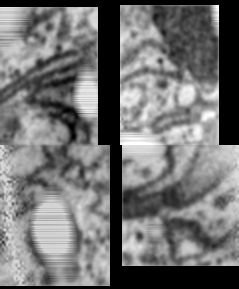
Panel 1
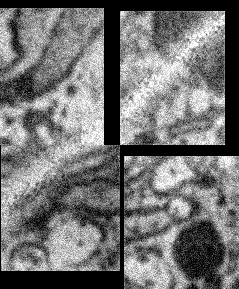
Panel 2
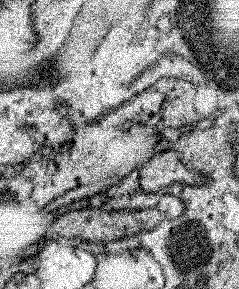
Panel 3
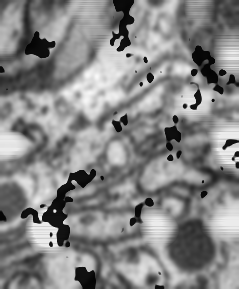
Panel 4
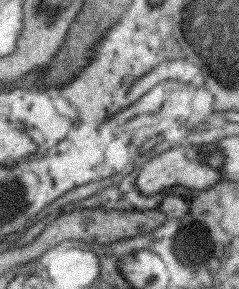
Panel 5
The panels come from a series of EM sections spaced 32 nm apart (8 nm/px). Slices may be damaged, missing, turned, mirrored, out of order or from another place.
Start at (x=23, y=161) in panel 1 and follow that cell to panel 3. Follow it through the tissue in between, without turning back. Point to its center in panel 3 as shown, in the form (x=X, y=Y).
(x=166, y=169)

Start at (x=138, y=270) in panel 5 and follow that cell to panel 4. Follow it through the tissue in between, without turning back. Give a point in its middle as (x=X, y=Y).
(x=139, y=268)

